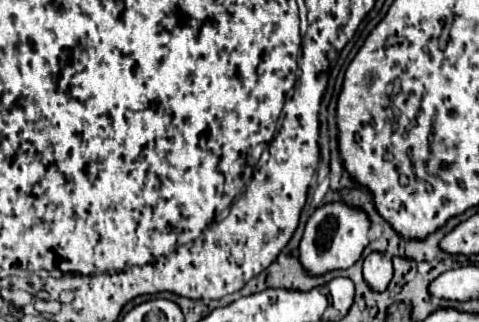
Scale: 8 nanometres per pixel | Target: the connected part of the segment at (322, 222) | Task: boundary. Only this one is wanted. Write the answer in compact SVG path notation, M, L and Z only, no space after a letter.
M331 202L319 206L311 214L299 246L305 270L309 270L309 274L325 274L337 268L353 266L361 258L365 246L369 244L369 230L371 230L371 220L367 212L361 210L359 206L351 206L347 202Z

